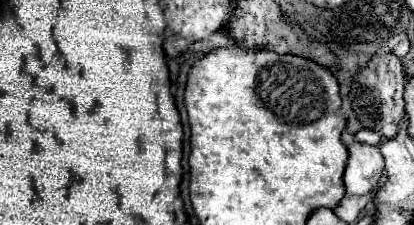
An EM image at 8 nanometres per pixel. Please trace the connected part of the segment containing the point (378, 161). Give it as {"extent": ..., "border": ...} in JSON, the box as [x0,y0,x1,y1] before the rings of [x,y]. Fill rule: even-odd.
{"extent":[344,143,384,195],"border":[[[356,143],[348,145],[350,157],[344,171],[344,185],[348,195],[366,195],[374,191],[378,179],[384,173],[384,155],[378,147]]]}

